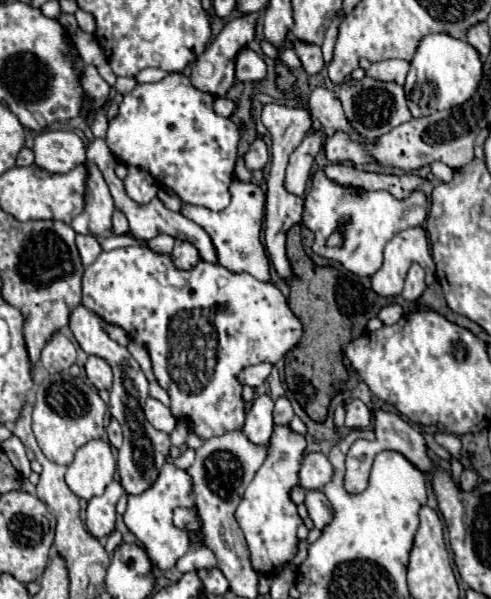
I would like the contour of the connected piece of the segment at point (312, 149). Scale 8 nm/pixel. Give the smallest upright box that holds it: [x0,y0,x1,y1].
[285,130,325,196]

